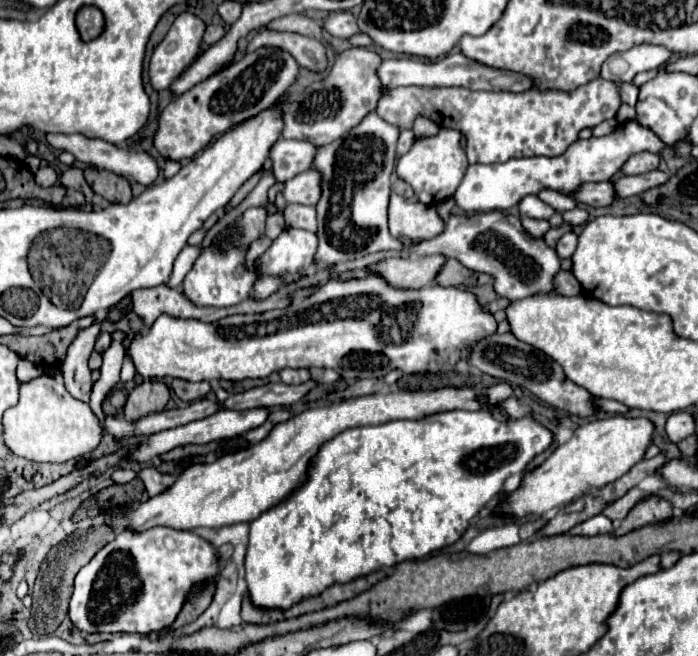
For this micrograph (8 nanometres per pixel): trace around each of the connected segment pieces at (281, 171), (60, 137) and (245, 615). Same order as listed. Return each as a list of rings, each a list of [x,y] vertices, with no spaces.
[[[280,138],[270,150],[276,180],[284,182],[284,180],[290,180],[292,176],[298,176],[300,172],[310,170],[314,156],[316,156],[316,146],[308,144],[308,140]]]
[[[48,134],[46,136],[48,142],[58,148],[58,150],[68,150],[76,156],[76,160],[84,162],[84,164],[90,164],[90,166],[96,166],[96,168],[104,168],[104,170],[110,170],[110,172],[116,172],[118,176],[124,176],[126,180],[130,182],[138,182],[138,184],[144,184],[144,186],[150,186],[158,174],[160,174],[160,166],[158,166],[158,160],[146,152],[146,150],[130,150],[130,148],[120,148],[120,146],[114,146],[114,144],[108,144],[104,140],[90,140],[90,138],[84,138],[82,134]]]
[[[246,596],[246,598],[244,598],[244,604],[242,604],[242,620],[248,622],[248,624],[262,624],[264,620],[268,622],[270,616],[268,616],[268,612],[252,606],[250,600],[248,600],[248,596]]]

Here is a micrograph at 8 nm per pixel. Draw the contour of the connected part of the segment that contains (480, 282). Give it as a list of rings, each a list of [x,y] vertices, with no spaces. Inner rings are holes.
[[[448,258],[444,268],[438,272],[434,284],[440,286],[464,286],[464,288],[474,288],[474,286],[484,286],[488,284],[492,278],[488,274],[478,274],[472,272],[468,268],[464,268],[458,260]]]

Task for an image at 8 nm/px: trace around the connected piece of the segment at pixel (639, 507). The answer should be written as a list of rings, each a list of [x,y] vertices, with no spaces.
[[[652,496],[652,498],[642,500],[640,504],[636,504],[636,508],[626,518],[626,522],[622,522],[622,526],[618,530],[614,530],[614,534],[620,536],[620,534],[636,530],[644,524],[660,524],[668,518],[672,518],[672,504],[668,500]]]

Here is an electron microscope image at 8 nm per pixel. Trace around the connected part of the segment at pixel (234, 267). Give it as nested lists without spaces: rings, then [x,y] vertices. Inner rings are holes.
[[[232,222],[216,234],[218,244],[212,242],[200,250],[200,256],[196,258],[192,270],[186,274],[186,278],[182,282],[182,292],[184,292],[184,296],[188,296],[188,300],[192,300],[192,304],[226,308],[226,306],[240,304],[242,300],[246,300],[250,296],[252,284],[262,274],[260,260],[256,260],[254,268],[248,270],[248,266],[246,266],[248,246],[238,246],[236,240],[240,240],[240,238],[242,238],[242,228],[240,228],[240,224]]]

